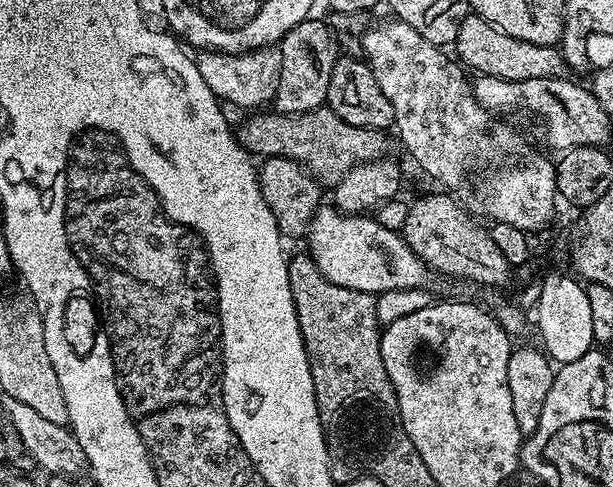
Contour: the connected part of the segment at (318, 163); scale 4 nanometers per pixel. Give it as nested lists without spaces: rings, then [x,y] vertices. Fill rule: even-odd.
[[[326,106],[292,116],[274,110],[259,110],[248,116],[251,117],[237,128],[242,148],[255,158],[280,156],[295,160],[323,186],[339,184],[341,178],[353,170],[353,166],[370,160],[382,160],[390,153],[387,152],[391,144],[387,141],[386,131],[349,126],[349,122],[337,118],[337,114],[333,114]]]

